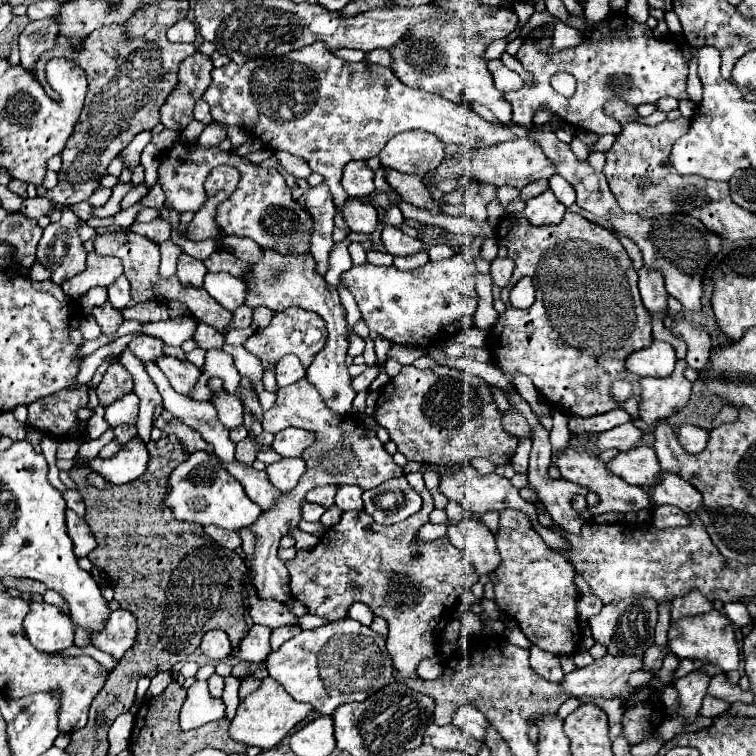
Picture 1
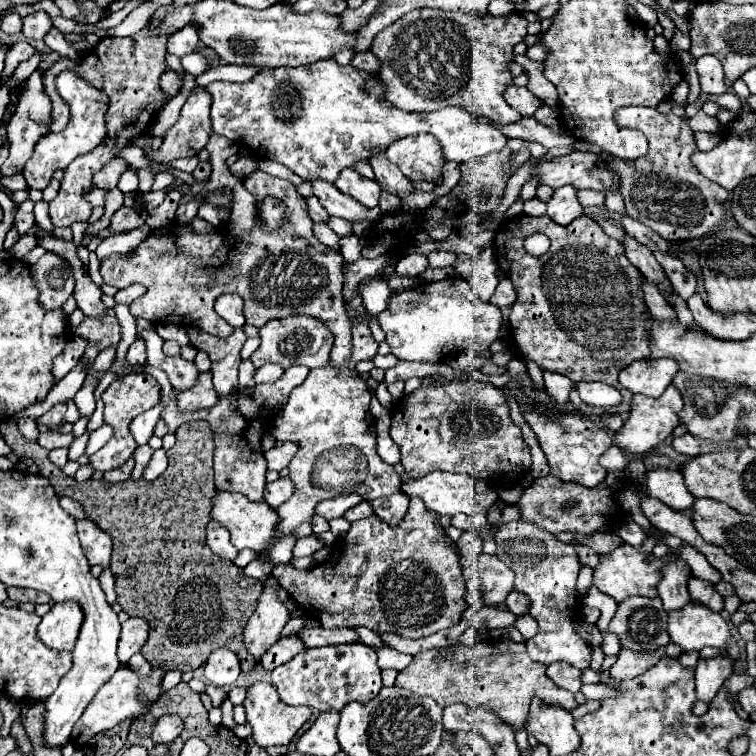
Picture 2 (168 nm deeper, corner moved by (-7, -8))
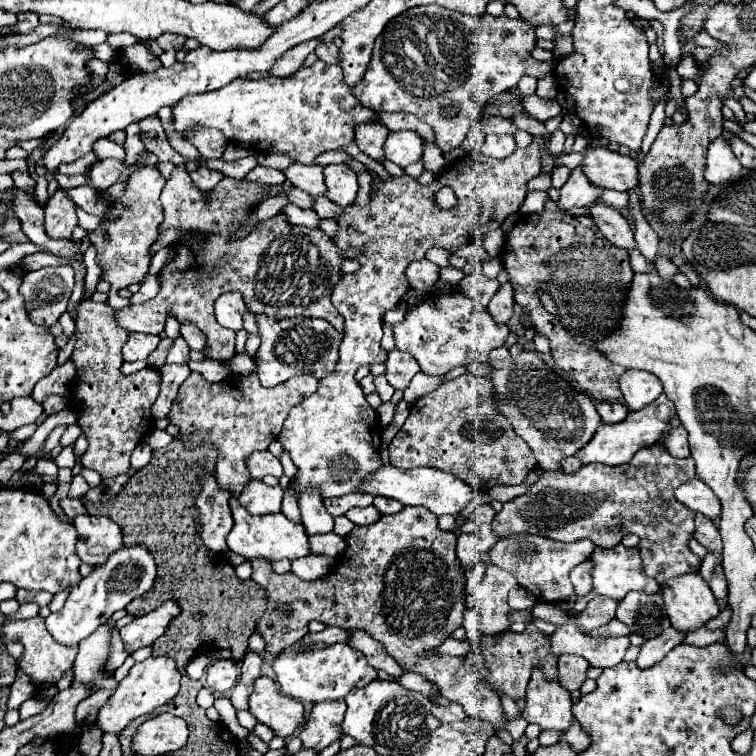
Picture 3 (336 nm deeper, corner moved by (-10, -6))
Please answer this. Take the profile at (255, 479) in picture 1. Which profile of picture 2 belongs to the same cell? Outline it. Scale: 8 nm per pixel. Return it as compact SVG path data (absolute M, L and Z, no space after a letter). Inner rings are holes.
M291 366L283 372L277 382L271 384L257 384L253 394L231 392L227 396L219 396L217 404L207 410L197 412L179 412L177 410L177 396L179 390L171 392L169 404L163 408L161 418L155 426L155 436L163 438L169 432L175 432L183 422L189 420L207 420L215 430L215 486L223 492L239 492L253 502L261 502L263 488L265 488L265 456L261 450L261 434L271 424L273 416L287 404L289 394L295 386L299 386L307 378L309 370L303 366Z

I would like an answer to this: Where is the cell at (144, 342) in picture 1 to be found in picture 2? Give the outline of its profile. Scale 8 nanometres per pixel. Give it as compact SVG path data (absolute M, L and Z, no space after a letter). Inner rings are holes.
M135 338L135 342L127 350L127 362L129 364L145 364L147 354L145 354L145 342L141 338Z

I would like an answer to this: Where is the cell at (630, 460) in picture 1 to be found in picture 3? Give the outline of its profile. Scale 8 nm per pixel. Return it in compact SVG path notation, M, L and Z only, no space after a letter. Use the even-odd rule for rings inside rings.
M692 478L690 482L682 482L682 486L678 486L678 490L676 490L676 498L692 512L700 512L706 518L720 516L718 498L710 490L710 486L706 486L706 482L702 482L700 478Z

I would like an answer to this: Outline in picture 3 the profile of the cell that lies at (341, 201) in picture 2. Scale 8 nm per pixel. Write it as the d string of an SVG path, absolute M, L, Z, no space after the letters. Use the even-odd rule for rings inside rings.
M292 164L288 170L284 170L286 178L292 180L292 184L310 196L326 196L326 182L322 178L322 166L302 166Z

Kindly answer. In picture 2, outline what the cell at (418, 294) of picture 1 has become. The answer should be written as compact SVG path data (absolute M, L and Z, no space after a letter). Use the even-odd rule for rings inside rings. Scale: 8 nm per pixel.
M447 278L441 282L419 284L407 292L393 292L391 308L377 318L393 356L399 360L435 364L461 350L471 350L475 354L487 350L489 344L499 338L503 324L501 310L489 302L481 302L471 282L465 278Z

